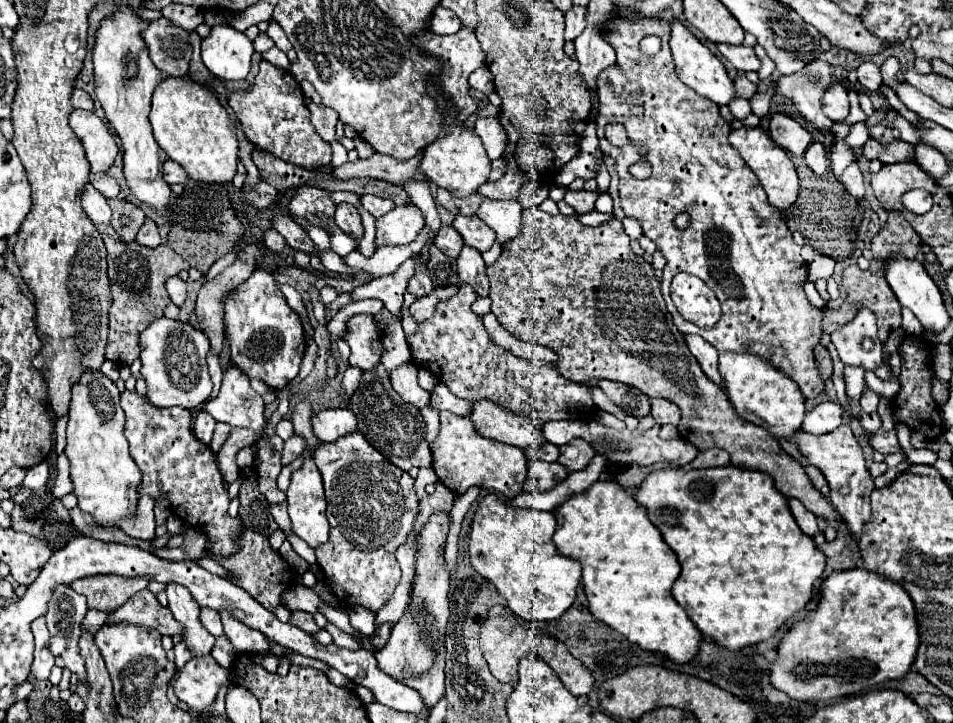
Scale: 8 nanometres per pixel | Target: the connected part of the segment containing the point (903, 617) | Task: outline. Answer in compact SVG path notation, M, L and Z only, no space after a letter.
M866 569L830 573L820 585L820 601L812 613L796 621L778 643L778 659L770 663L772 687L798 701L830 701L866 691L890 679L902 679L916 657L918 625L908 593L894 581Z

